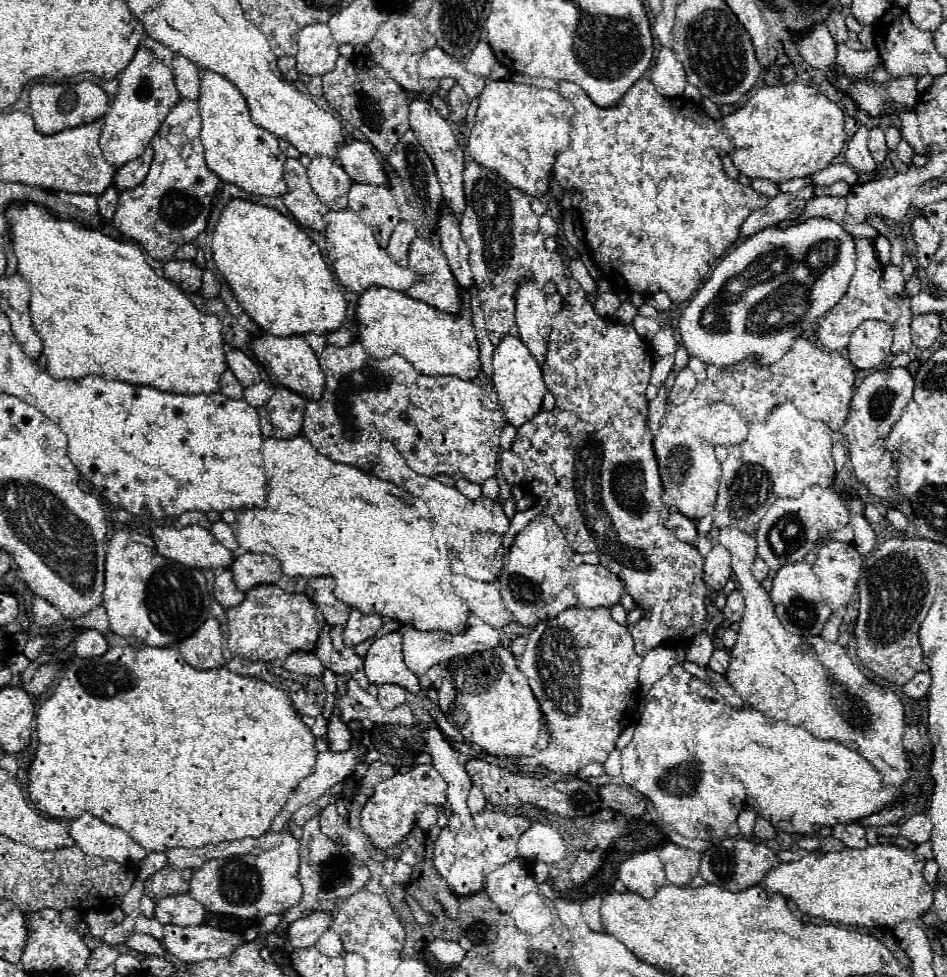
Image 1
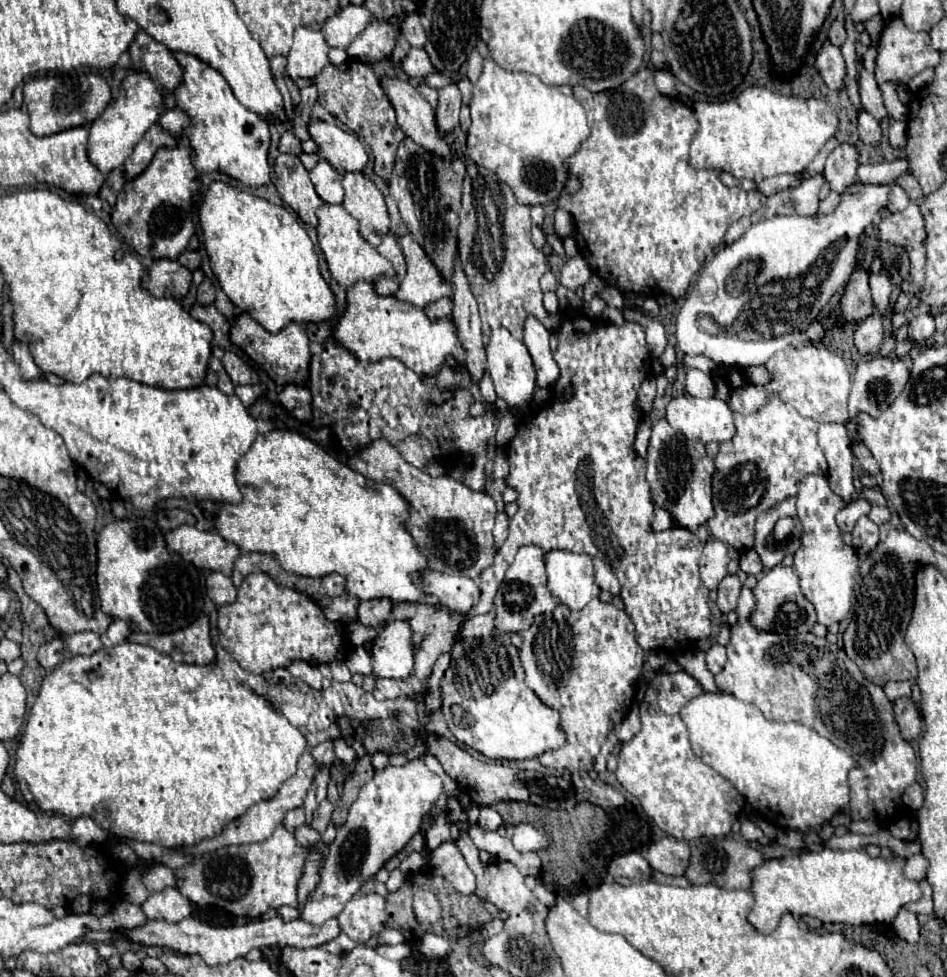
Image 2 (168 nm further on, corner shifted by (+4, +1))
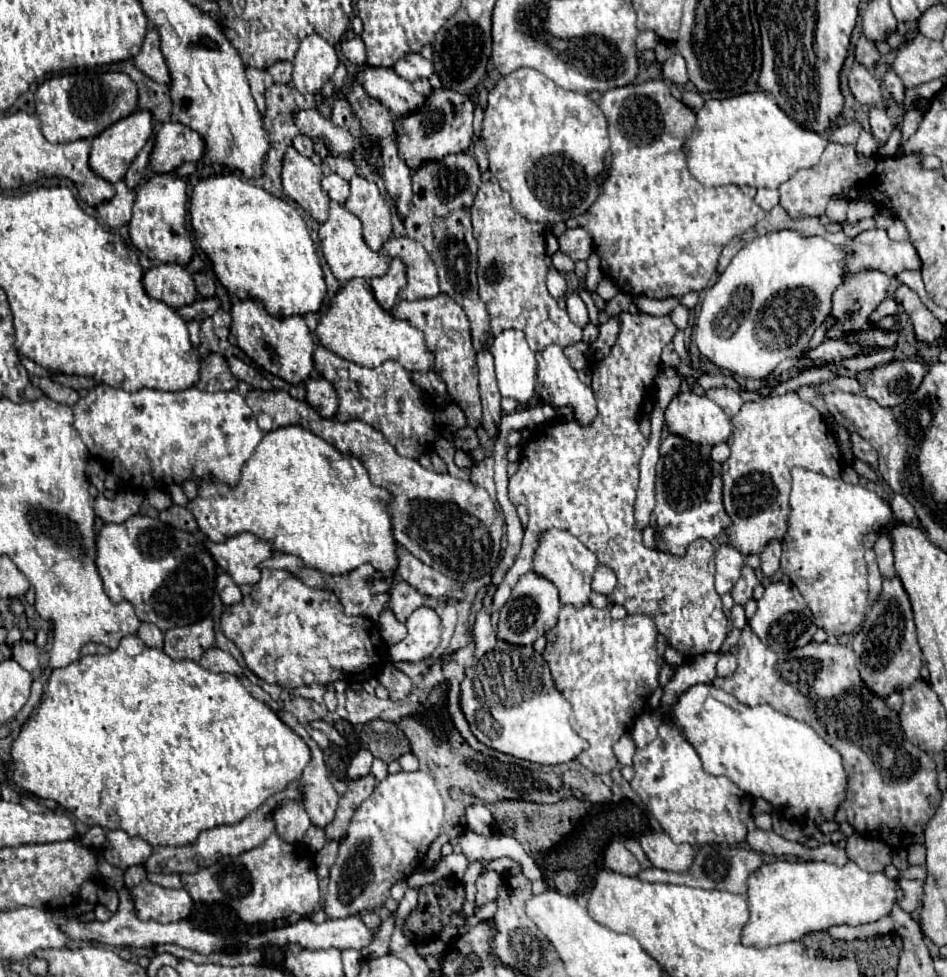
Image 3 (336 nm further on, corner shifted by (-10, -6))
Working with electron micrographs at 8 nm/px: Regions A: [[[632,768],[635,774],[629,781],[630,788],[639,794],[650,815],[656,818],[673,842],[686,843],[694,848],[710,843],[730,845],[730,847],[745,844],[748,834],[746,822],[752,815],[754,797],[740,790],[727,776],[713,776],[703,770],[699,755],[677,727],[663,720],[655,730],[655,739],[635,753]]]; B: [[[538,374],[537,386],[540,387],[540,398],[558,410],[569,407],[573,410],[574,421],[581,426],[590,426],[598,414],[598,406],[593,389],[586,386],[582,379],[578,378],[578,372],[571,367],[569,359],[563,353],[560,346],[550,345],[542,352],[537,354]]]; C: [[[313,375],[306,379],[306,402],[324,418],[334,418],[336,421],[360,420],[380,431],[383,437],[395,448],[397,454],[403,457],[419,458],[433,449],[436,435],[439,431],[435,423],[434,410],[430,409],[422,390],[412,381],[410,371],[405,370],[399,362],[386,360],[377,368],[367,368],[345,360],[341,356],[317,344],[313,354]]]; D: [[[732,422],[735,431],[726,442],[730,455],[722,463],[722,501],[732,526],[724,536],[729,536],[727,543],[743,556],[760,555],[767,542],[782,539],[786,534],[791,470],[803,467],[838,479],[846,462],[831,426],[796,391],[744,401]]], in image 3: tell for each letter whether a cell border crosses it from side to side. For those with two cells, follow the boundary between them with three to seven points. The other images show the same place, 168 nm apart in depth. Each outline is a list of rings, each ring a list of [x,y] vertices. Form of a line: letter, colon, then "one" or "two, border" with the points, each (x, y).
A: one
B: one
C: two, border (313, 374), (322, 375), (337, 394), (338, 404), (333, 415), (334, 417)
D: one

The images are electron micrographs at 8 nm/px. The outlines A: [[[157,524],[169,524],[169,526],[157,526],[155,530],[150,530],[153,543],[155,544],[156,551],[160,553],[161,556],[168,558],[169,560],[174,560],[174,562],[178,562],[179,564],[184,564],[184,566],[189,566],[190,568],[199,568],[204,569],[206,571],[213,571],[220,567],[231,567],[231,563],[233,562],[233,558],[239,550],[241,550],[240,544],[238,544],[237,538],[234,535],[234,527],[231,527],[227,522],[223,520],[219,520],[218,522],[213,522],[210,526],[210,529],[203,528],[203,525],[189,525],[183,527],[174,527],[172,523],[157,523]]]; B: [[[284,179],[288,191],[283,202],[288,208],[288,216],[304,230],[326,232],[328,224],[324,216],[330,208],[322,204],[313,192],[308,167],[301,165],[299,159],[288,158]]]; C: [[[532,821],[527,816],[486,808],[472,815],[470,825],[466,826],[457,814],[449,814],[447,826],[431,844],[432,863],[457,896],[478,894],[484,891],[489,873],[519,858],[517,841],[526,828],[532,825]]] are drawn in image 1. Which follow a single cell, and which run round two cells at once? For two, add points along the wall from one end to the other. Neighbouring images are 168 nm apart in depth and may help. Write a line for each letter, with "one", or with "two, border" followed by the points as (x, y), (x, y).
A: two, border (210, 529), (210, 532), (234, 554)
B: one
C: one

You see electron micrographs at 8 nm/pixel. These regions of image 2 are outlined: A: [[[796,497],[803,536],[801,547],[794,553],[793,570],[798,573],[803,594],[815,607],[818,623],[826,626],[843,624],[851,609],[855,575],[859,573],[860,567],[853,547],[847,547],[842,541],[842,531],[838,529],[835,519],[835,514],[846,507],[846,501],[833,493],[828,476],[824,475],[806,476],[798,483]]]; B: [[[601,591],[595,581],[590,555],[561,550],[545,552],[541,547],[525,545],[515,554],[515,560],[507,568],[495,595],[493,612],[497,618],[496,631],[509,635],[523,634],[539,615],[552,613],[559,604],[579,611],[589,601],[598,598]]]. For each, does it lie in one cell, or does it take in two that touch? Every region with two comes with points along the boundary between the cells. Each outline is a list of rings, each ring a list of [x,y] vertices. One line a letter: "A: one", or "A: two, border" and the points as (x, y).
A: one
B: two, border (545, 552), (544, 565), (547, 587), (560, 603)

